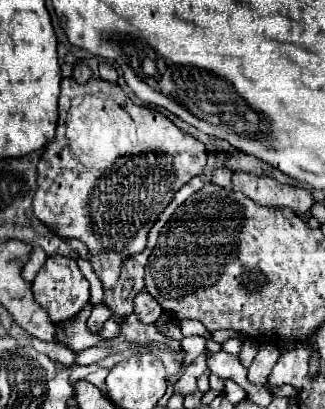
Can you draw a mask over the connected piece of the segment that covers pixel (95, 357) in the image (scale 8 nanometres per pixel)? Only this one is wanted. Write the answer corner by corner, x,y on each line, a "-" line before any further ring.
102,346
90,348
90,350
84,350
84,352
78,352
74,364
78,364
78,366
88,366
88,364
100,362
102,358
106,358
106,356
114,354
114,352
116,352
116,350
106,350
106,348
102,348

